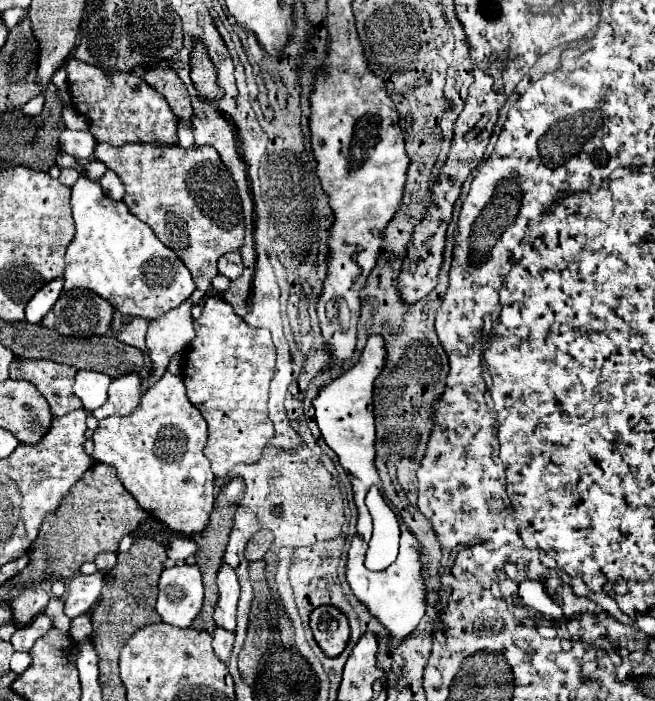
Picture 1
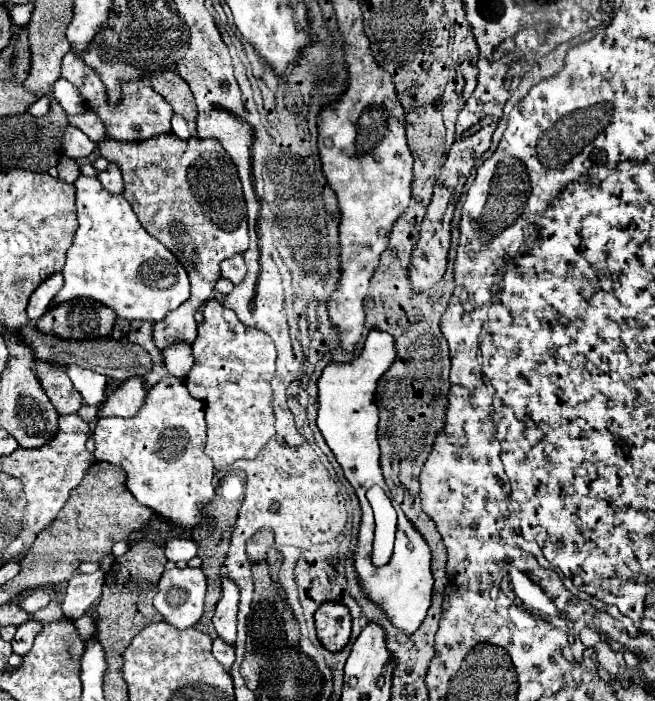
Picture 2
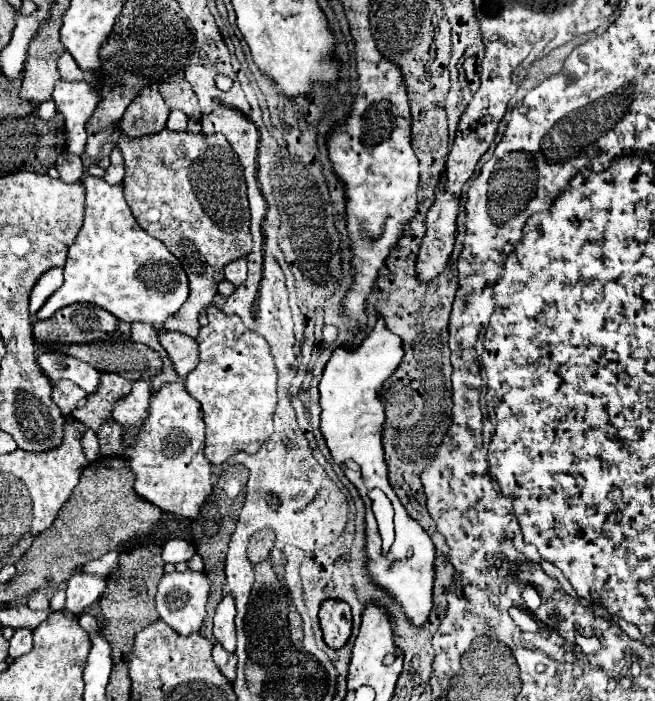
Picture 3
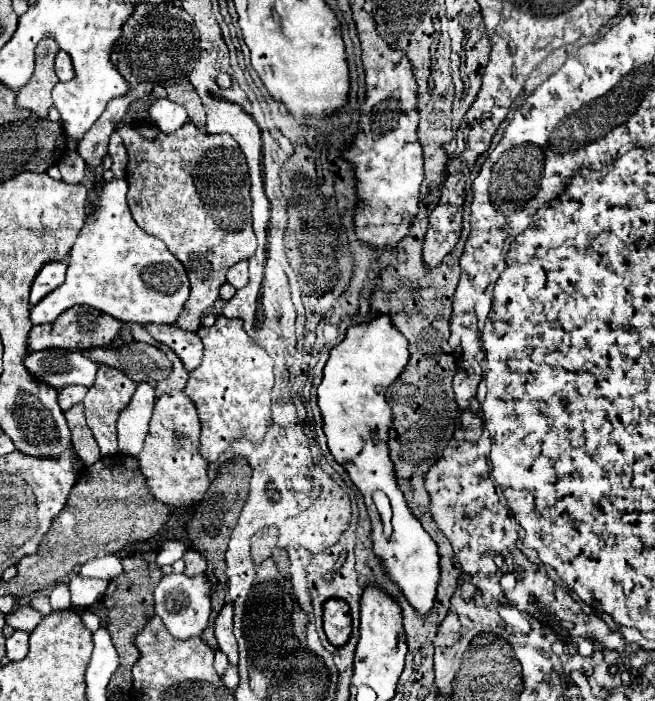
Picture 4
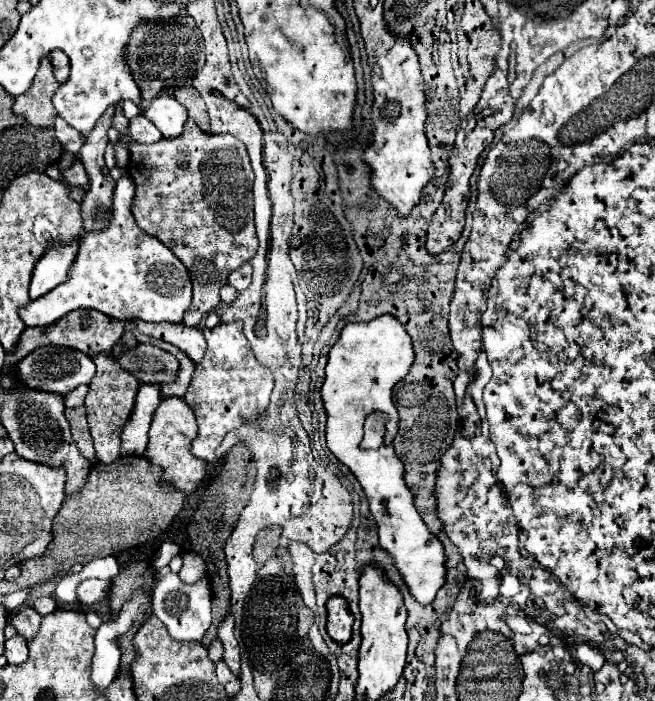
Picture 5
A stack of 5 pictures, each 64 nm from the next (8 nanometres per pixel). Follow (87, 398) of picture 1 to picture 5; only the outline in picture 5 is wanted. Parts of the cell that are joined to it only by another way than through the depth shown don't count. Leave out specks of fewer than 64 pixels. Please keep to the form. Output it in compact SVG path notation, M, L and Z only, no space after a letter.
M60 346L38 348L36 352L28 354L24 360L16 364L16 376L20 382L24 382L24 386L56 392L60 396L66 396L68 390L80 384L90 384L94 372L96 372L96 366L90 356L86 356L84 352L76 352L72 348L60 348Z

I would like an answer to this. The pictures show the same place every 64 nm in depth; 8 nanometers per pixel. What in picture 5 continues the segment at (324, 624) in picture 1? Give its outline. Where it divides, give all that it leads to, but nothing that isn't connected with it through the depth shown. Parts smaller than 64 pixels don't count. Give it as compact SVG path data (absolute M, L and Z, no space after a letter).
M334 596L326 602L326 610L328 610L328 622L326 622L328 636L338 644L348 642L352 636L352 622L354 622L348 602L340 596Z

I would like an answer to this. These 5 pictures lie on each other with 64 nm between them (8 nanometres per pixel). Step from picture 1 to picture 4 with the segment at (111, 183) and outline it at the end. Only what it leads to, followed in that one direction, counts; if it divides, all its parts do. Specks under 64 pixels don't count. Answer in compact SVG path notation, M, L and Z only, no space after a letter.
M112 134L112 138L109 140L108 154L112 156L112 172L114 172L114 178L124 178L124 168L126 168L126 162L128 162L128 156L124 152L124 144L120 140L120 136Z

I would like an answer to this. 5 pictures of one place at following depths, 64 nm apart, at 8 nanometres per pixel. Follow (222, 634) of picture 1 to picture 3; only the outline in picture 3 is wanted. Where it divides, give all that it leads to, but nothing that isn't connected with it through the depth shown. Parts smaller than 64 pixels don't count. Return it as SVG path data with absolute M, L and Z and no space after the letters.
M216 644L212 656L214 656L216 666L224 672L224 676L226 676L230 682L234 682L234 676L236 676L236 654L234 654L234 652L226 652L220 644Z

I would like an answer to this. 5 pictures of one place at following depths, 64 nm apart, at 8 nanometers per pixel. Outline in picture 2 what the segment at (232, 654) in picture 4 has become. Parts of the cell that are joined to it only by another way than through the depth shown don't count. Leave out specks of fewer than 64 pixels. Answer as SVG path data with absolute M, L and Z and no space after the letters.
M222 576L222 596L216 604L216 612L214 612L212 622L214 622L218 636L222 636L224 642L228 642L228 644L236 642L238 598L240 598L238 584L234 580L230 580L228 576Z

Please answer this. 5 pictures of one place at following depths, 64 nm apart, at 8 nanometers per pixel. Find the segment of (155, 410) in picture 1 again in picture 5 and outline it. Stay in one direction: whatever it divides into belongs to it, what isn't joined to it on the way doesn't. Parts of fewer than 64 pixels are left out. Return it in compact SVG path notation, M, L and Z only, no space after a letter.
M172 396L172 398L162 398L160 406L156 408L150 424L150 434L148 434L148 446L144 452L144 458L152 462L154 466L158 464L164 470L164 484L172 484L174 492L192 494L206 478L203 461L196 456L192 456L192 440L198 434L198 424L192 408L184 398Z

